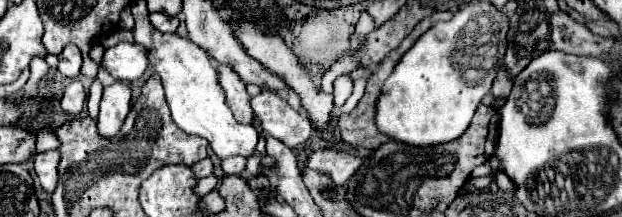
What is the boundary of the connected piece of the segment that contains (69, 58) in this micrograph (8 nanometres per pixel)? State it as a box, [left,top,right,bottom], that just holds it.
[58,44,82,78]

